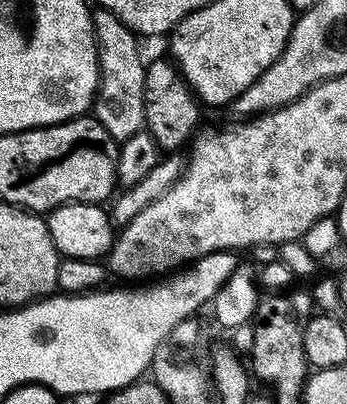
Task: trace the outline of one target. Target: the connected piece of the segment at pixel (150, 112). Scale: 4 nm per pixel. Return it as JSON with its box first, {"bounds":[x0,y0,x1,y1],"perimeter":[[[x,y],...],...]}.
{"bounds":[143,59,201,154],"perimeter":[[[170,59],[155,60],[148,63],[145,67],[145,118],[143,123],[145,131],[151,136],[155,147],[163,154],[175,154],[180,150],[186,149],[190,145],[193,137],[196,135],[199,124],[199,108],[201,109],[200,101],[197,99],[194,92],[192,92],[187,80],[184,78],[182,72],[175,67]]]}

